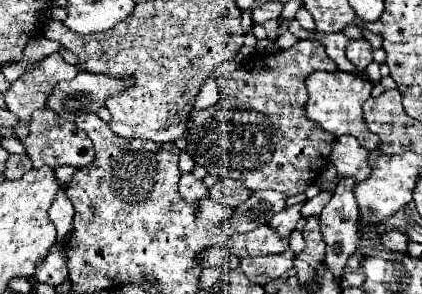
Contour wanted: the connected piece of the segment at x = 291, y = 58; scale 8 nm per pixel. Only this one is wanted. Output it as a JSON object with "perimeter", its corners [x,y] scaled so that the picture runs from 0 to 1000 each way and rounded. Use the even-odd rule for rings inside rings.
{"perimeter":[[[706,139],[687,167],[668,167],[649,187],[597,187],[569,235],[521,262],[517,276],[517,344],[479,378],[455,378],[455,432],[441,446],[441,507],[455,527],[460,554],[483,568],[493,595],[521,609],[559,609],[583,643],[649,643],[673,656],[678,670],[720,656],[744,609],[758,602],[763,575],[782,554],[791,466],[768,446],[754,418],[730,412],[720,398],[720,350],[730,337],[725,316],[725,262],[744,241],[791,248],[801,221],[773,187],[768,153],[758,139]]]}

